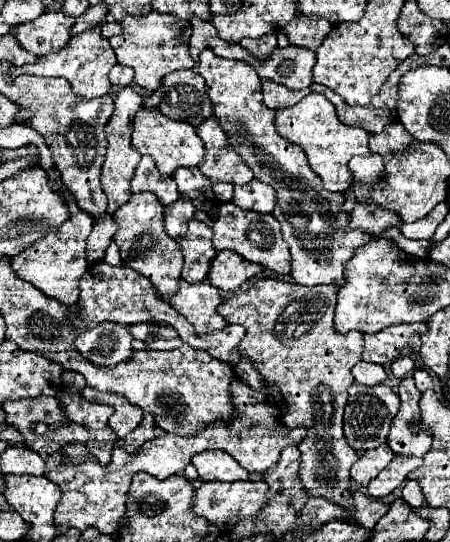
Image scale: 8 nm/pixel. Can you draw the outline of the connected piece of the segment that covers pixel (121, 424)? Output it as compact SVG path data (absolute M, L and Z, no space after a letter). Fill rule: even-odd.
M84 387L82 395L84 395L88 401L106 403L106 405L112 405L112 407L114 407L114 415L110 417L108 423L110 423L112 431L114 431L118 437L128 435L128 433L134 431L134 429L140 425L140 421L142 421L142 409L138 409L136 405L132 405L126 397L122 397L122 395L118 395L118 393L102 393L102 391Z

